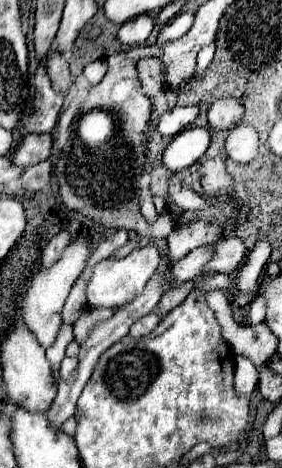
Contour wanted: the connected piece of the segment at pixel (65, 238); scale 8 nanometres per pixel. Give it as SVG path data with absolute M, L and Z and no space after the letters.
M61 229L55 237L51 237L51 241L47 243L47 247L43 249L41 263L43 263L43 265L51 265L51 263L55 263L55 261L59 259L59 255L61 255L63 247L69 243L69 239L71 239L71 235L69 235L67 229Z

